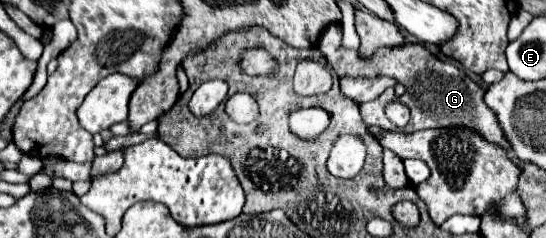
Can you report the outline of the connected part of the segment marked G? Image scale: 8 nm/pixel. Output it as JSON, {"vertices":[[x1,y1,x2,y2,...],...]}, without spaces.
{"vertices":[[330,24,320,40,318,50,326,56,328,64,338,72,338,76,390,76,398,84,406,88,406,92,400,96,400,102,410,108,410,122,406,126,406,132,416,132,424,128,446,128,446,126,466,126,476,132,480,132,488,142,494,142,502,146,506,152,510,152,508,142,504,140,504,134,500,132,496,114,484,104,480,96,480,86,470,80,458,66,450,62,442,62,436,56,432,56,422,44,408,42,404,46,384,48,372,54,370,58,360,58,358,50,346,50,342,46,342,24]]}

